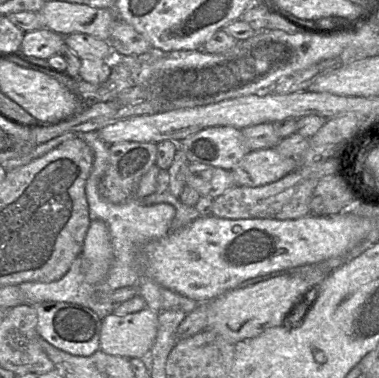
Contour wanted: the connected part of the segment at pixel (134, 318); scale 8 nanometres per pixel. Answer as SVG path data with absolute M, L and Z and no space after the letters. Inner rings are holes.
M146 307L126 315L110 314L102 319L100 350L112 356L145 358L150 354L157 335L158 313Z

